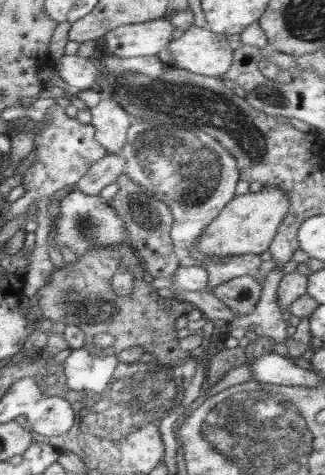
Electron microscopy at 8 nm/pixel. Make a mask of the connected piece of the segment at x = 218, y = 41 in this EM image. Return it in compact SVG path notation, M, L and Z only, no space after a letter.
M193 24L167 47L175 66L205 77L220 77L233 64L232 41L208 27Z

